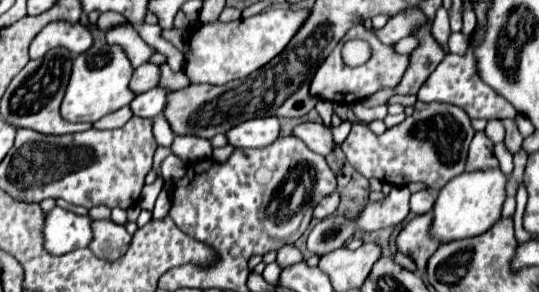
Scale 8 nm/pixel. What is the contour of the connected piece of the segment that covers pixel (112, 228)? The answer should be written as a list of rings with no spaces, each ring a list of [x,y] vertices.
[[[111,219],[93,221],[93,239],[91,239],[91,251],[107,261],[119,259],[127,251],[131,243],[131,235],[123,225],[113,223]]]

